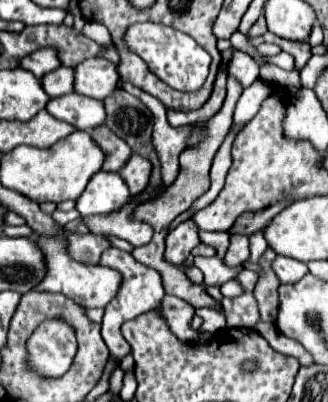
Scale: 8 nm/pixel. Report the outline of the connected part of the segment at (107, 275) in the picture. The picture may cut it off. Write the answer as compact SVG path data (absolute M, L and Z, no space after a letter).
M35 233L33 241L37 243L39 251L43 253L45 267L47 267L43 281L35 287L37 291L63 293L65 297L73 299L75 303L79 303L85 309L105 307L117 295L117 289L121 285L121 275L109 267L103 267L103 265L87 265L87 263L75 261L69 255L69 241L65 237L41 237Z

